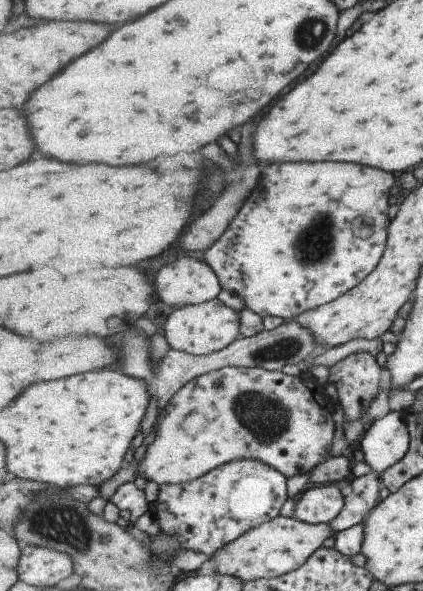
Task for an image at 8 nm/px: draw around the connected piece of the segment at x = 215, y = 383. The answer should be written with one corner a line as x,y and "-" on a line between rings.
225,367
221,370
215,370
215,372
209,372
204,374
200,378
194,381
187,382
183,388
171,400
171,404
167,408
163,408
161,412
161,418
157,422
156,435
152,443
145,448
145,450
139,450
138,454
130,460
136,460
138,462
138,472
141,476
145,476
146,480
156,482
159,486
161,484
183,484
188,483
201,476
205,476
208,472
211,472
214,468
217,468
223,464
227,464
241,459
255,459
276,468
284,474
286,477
297,476
302,474
310,474
315,467
323,465
327,462
327,459
331,457
331,446
335,443
335,420
333,420
334,402
325,394
325,386
319,383
310,374
299,375
287,375
281,370
269,371
265,368
237,368
237,367

